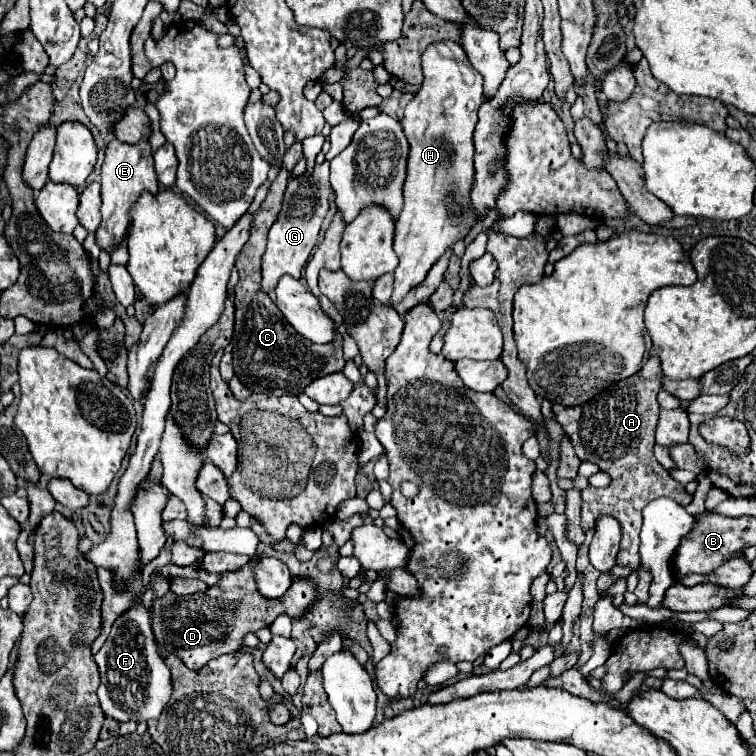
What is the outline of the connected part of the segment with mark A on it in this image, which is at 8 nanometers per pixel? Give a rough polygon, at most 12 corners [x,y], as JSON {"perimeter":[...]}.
{"perimeter":[[658,357],[554,419],[580,461],[584,531],[622,527],[618,565],[640,565],[642,509],[692,495],[654,459]]}

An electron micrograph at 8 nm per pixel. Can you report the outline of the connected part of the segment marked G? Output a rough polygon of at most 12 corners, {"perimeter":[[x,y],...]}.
{"perimeter":[[324,161],[288,181],[262,257],[262,293],[300,273],[332,191]]}

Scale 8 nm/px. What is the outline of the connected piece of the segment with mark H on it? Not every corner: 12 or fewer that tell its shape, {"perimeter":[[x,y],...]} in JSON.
{"perimeter":[[428,45],[400,121],[402,301],[476,225],[472,133],[482,77]]}

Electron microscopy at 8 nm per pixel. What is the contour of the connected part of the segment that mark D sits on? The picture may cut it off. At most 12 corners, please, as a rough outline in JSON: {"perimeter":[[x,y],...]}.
{"perimeter":[[250,561],[204,593],[168,591],[148,611],[160,655],[188,669],[240,649],[280,613],[306,613],[316,587],[280,599]]}

